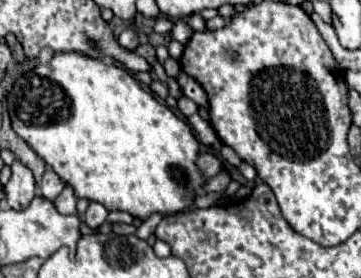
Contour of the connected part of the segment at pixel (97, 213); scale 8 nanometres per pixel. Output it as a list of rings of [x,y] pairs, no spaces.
[[[91,202],[83,218],[85,218],[85,224],[87,224],[87,226],[97,228],[97,226],[101,226],[101,224],[105,222],[107,214],[109,214],[109,210],[107,210],[103,204],[99,204],[99,202]]]

